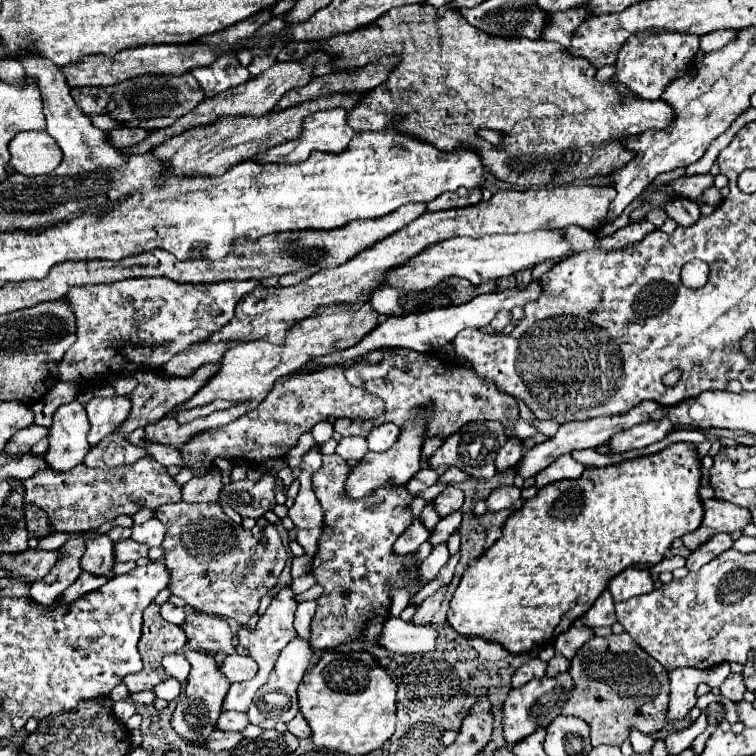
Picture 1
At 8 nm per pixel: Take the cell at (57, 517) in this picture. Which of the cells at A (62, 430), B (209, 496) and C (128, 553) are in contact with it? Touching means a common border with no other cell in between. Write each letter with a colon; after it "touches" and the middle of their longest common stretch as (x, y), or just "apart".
A: touches (65, 471)
B: touches (181, 494)
C: apart

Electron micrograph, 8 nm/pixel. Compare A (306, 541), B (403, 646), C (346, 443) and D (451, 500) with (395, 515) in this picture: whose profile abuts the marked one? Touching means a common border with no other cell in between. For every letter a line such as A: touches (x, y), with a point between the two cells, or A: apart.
A: touches (317, 542)
B: touches (381, 629)
C: touches (341, 457)
D: apart

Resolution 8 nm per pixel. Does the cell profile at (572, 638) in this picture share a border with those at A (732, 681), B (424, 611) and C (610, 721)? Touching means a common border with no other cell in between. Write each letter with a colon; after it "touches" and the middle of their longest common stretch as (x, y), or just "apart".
A: apart
B: apart
C: touches (581, 646)

